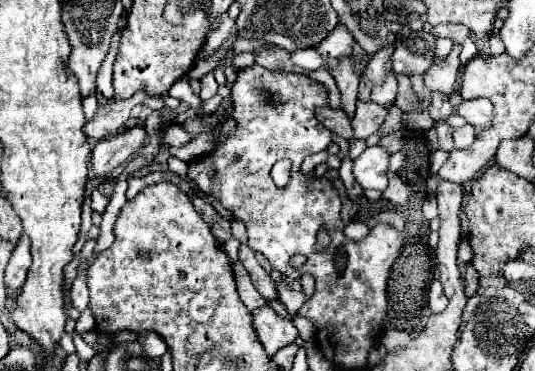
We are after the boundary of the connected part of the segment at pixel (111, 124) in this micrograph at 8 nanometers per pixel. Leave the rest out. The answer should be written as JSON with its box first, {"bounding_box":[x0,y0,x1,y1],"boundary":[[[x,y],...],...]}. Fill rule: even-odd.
{"bounding_box":[83,90,147,140],"boundary":[[[141,90],[141,92],[133,94],[129,100],[113,100],[107,106],[99,106],[93,120],[83,126],[85,136],[93,138],[93,140],[101,140],[111,134],[117,134],[129,120],[129,112],[137,104],[143,104],[145,98],[147,98],[147,92]]]}

